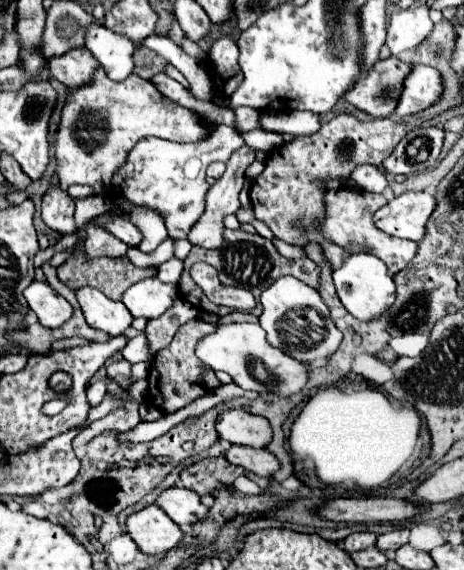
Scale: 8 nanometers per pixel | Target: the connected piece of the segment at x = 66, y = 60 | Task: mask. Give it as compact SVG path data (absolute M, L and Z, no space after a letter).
M86 48L70 50L64 56L52 58L48 64L52 76L68 88L86 86L94 78L94 72L100 68L98 60Z

